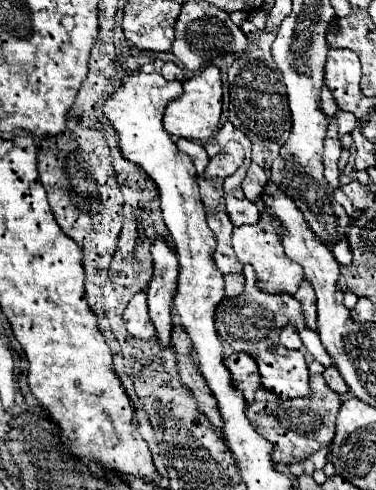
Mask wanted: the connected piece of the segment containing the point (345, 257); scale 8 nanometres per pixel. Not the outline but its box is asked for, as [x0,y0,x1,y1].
[333,241,351,265]

